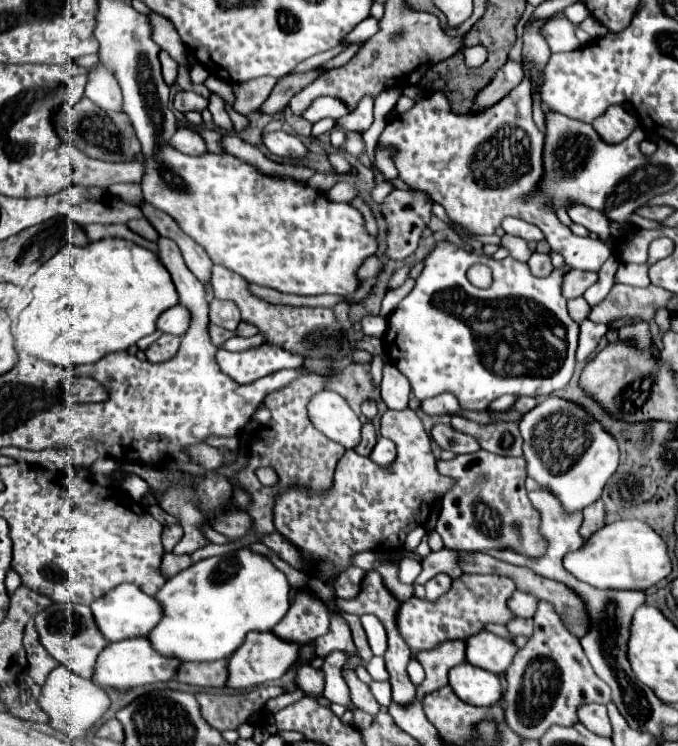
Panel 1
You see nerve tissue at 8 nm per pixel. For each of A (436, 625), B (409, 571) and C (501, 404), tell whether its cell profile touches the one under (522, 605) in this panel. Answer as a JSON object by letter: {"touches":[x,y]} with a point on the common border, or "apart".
{"A":{"touches":[507,605]},"B":"apart","C":"apart"}

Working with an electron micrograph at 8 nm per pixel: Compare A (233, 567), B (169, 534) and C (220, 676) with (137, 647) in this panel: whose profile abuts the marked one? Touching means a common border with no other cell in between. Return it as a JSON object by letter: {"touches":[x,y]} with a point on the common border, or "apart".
{"A":{"touches":[159,652]},"B":"apart","C":{"touches":[177,669]}}

